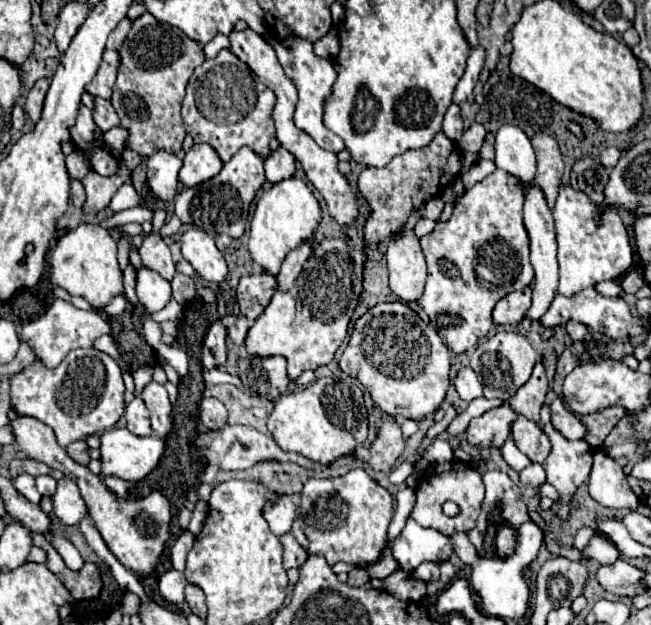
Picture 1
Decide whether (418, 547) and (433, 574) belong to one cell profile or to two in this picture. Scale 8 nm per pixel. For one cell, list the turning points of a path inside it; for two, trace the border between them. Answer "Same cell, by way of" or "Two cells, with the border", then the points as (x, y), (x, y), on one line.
Two cells, with the border (409, 572), (411, 569), (418, 568), (418, 566), (420, 566), (420, 564), (423, 563), (437, 562), (440, 565)

